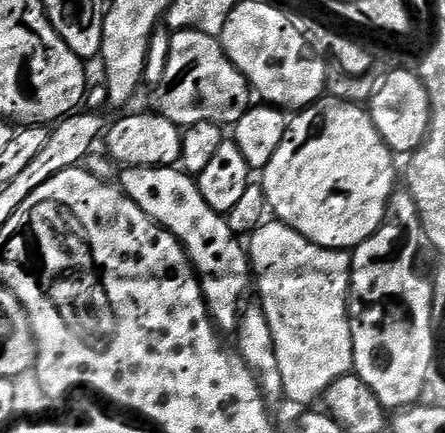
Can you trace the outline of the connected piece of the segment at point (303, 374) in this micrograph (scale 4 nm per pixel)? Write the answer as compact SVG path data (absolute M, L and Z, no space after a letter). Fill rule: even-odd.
M275 218L261 228L253 227L246 249L254 286L260 290L258 298L270 322L270 334L274 334L284 395L296 404L315 405L312 403L317 403L331 384L353 371L348 321L352 252L318 246Z

